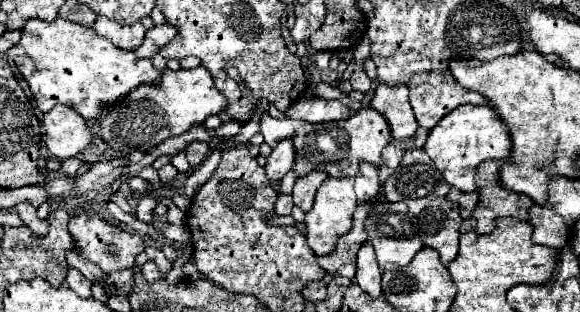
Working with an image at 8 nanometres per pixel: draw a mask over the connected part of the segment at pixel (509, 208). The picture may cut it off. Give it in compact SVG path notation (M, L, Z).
M488 160L480 164L478 174L478 194L480 202L472 216L476 218L478 234L490 234L496 228L498 218L514 216L520 220L528 220L528 210L534 200L526 194L510 192L500 184L500 160Z

